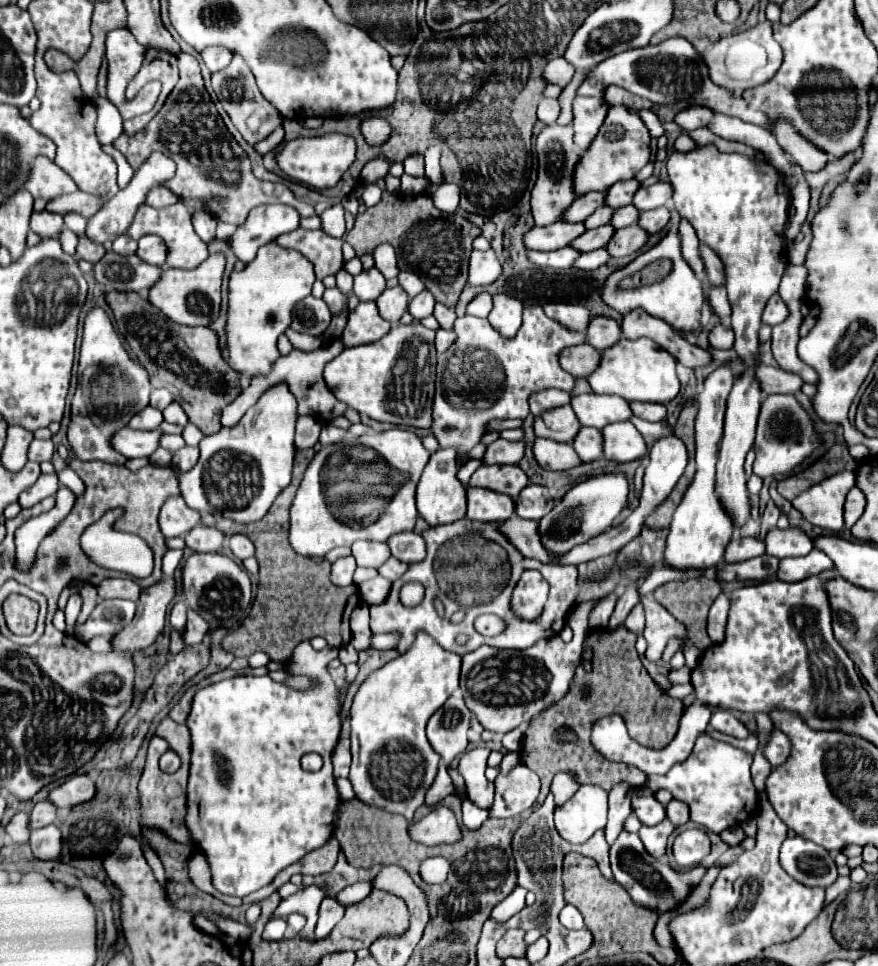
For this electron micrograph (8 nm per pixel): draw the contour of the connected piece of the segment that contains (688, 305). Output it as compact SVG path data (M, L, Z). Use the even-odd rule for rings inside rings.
M669 232L657 246L653 246L651 250L647 250L645 254L637 256L631 264L627 264L623 270L617 270L615 274L611 274L601 290L601 296L603 300L619 310L619 312L629 312L629 310L635 310L635 308L641 308L645 310L647 314L653 314L657 318L663 318L665 322L673 324L677 330L697 330L701 326L701 304L703 304L703 292L701 292L701 286L699 286L699 280L695 278L693 270L689 268L689 264L685 262L683 254L681 254L681 246L679 246L679 236L677 232ZM657 260L671 260L673 262L673 272L669 272L669 276L665 276L663 282L657 282L657 286L643 286L643 288L635 288L635 290L617 290L617 284L625 278L625 276L631 276L639 270L643 270L645 266L649 266L651 262L657 262ZM617 296L619 298L625 298L627 296L627 302L631 304L619 304L617 302Z

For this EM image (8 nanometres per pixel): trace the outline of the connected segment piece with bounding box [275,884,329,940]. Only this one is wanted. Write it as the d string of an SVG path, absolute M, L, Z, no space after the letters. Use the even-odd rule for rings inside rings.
M311 884L311 886L303 886L299 892L295 892L293 896L281 900L279 908L275 910L275 918L281 916L289 916L293 912L299 912L307 918L307 924L305 928L301 930L301 936L303 938L309 938L313 940L313 930L315 930L315 922L317 922L317 910L319 910L319 904L321 900L325 900L329 896L327 892L327 886L317 886L317 884Z

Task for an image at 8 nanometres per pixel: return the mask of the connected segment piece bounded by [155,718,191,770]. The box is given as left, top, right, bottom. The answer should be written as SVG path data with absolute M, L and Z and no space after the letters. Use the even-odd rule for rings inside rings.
M165 718L157 726L155 734L165 738L171 744L171 748L181 756L183 764L181 764L179 770L189 770L189 764L191 764L191 734L189 734L187 726L175 724L171 718Z

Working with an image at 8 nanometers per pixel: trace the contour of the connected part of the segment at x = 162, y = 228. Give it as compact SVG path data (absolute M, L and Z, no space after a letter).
M177 202L173 206L167 206L167 208L151 208L147 204L139 206L139 210L137 210L137 214L133 218L133 224L129 226L127 234L133 240L139 240L145 234L161 236L165 240L165 244L167 244L167 266L169 268L191 270L191 268L197 268L209 256L207 254L207 244L201 242L201 238L197 238L193 226L191 226L191 214L181 202Z

